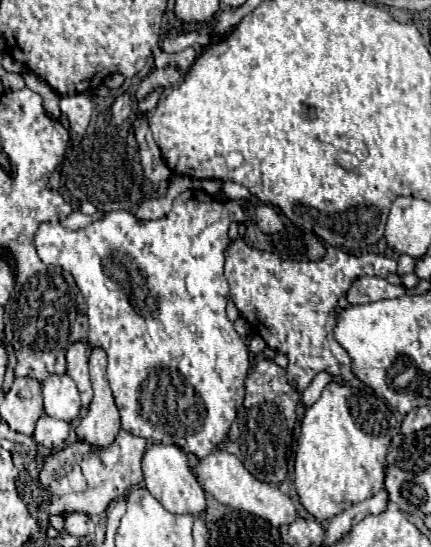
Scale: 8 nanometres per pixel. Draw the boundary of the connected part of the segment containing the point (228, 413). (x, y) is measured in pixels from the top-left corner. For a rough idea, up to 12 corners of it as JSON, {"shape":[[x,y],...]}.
{"shape":[[240,200],[40,224],[108,354],[122,430],[224,448],[248,348],[224,312]]}

